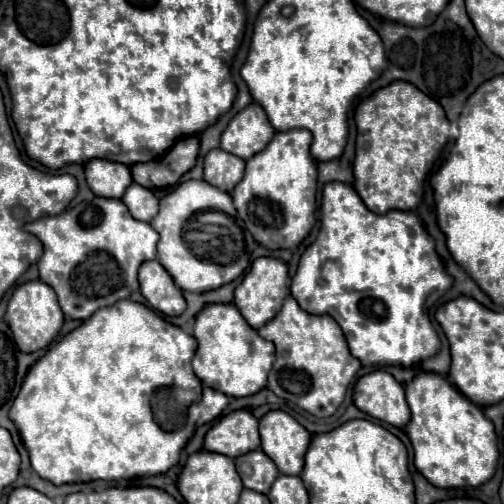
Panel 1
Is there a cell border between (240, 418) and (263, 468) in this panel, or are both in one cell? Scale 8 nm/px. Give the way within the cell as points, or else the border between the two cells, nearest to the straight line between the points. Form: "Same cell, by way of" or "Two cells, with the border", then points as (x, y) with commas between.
Two cells, with the border (234, 459), (237, 458), (237, 456), (241, 456), (242, 453), (247, 453), (254, 449), (260, 449)

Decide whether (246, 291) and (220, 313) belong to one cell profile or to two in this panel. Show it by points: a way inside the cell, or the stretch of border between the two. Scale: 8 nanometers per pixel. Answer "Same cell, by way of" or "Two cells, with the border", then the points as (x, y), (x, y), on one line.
Two cells, with the border (232, 303), (235, 303), (243, 318), (253, 328), (257, 329)

